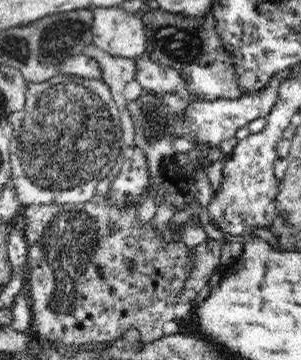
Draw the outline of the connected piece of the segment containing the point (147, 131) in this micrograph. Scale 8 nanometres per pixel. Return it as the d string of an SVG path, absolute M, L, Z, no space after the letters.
M276 74L266 88L258 93L242 94L240 98L220 98L218 100L197 100L194 104L186 104L185 114L174 113L162 100L162 96L147 89L142 90L141 98L128 102L127 108L133 120L135 142L144 152L150 155L152 174L157 173L157 163L161 158L172 155L174 147L171 144L173 135L185 137L188 141L202 142L209 148L220 145L225 140L236 137L240 128L248 126L258 118L266 119L279 100L280 85L284 76Z

